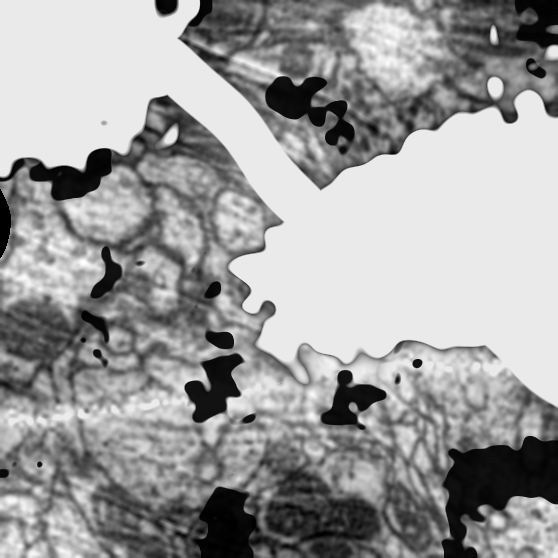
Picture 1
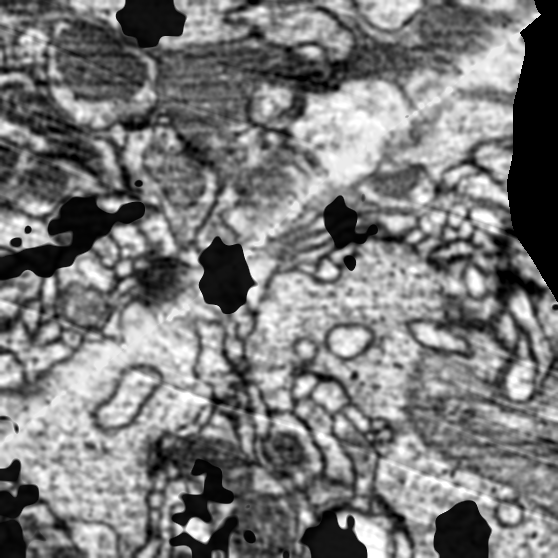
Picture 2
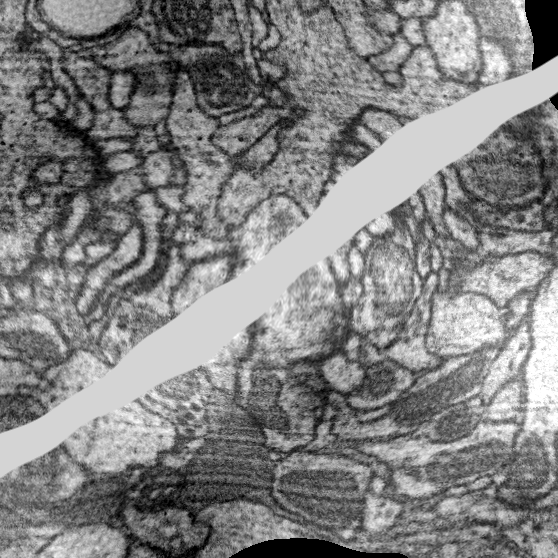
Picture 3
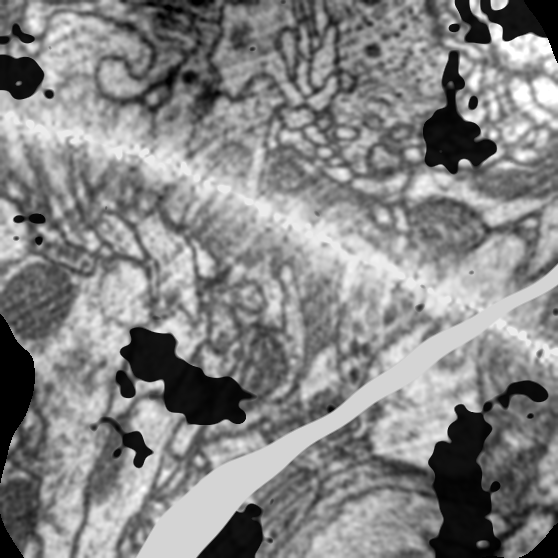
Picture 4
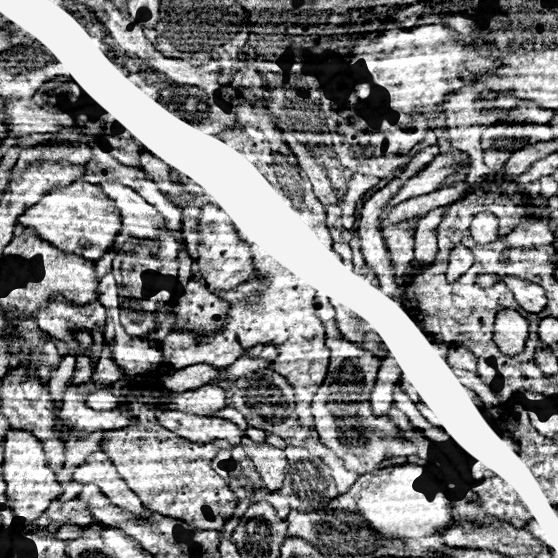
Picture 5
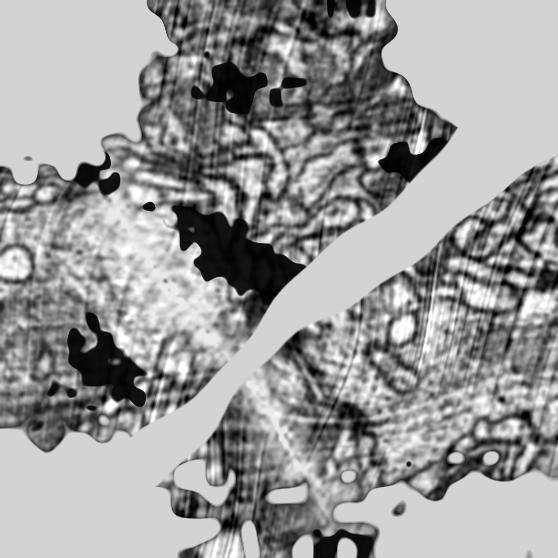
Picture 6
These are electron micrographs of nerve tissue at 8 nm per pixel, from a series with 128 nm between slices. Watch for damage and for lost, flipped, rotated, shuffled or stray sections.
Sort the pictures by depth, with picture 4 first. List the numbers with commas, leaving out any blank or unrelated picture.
4, 1, 5, 3, 2, 6

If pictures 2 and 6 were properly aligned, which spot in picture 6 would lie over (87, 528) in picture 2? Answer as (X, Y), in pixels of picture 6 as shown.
(424, 477)

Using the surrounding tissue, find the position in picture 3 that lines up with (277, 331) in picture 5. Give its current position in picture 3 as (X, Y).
(226, 157)

